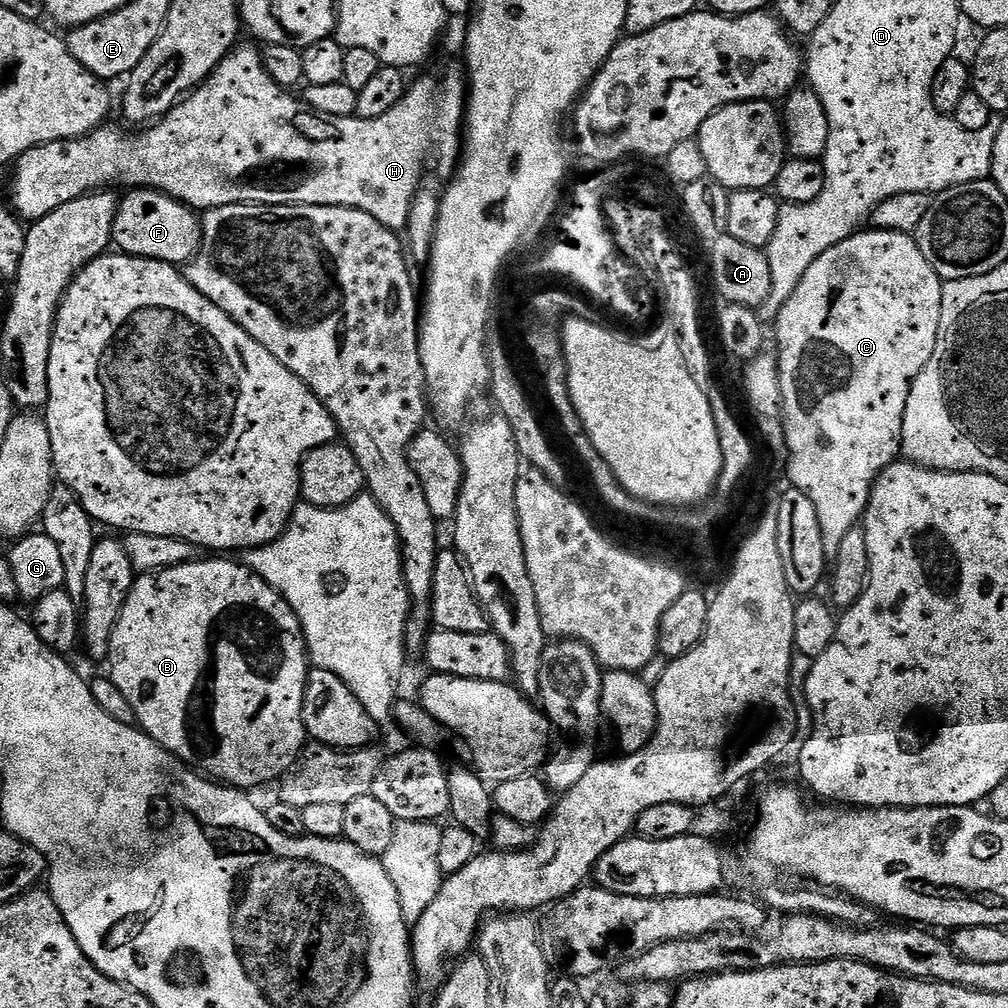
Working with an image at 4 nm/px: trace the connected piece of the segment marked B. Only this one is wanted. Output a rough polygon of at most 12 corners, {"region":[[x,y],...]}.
{"region":[[239,559],[140,574],[110,679],[221,784],[306,744],[294,610]]}

